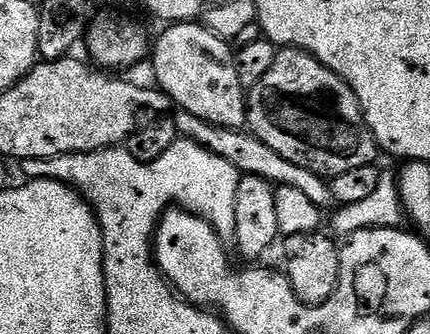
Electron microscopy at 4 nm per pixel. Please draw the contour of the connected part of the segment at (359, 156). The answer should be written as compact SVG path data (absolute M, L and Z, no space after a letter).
M283 47L279 49L273 67L246 94L247 123L249 132L271 147L273 151L297 167L307 168L324 179L342 175L344 171L353 171L356 167L376 164L381 150L375 142L371 129L365 123L359 100L354 91L332 71L303 49Z

